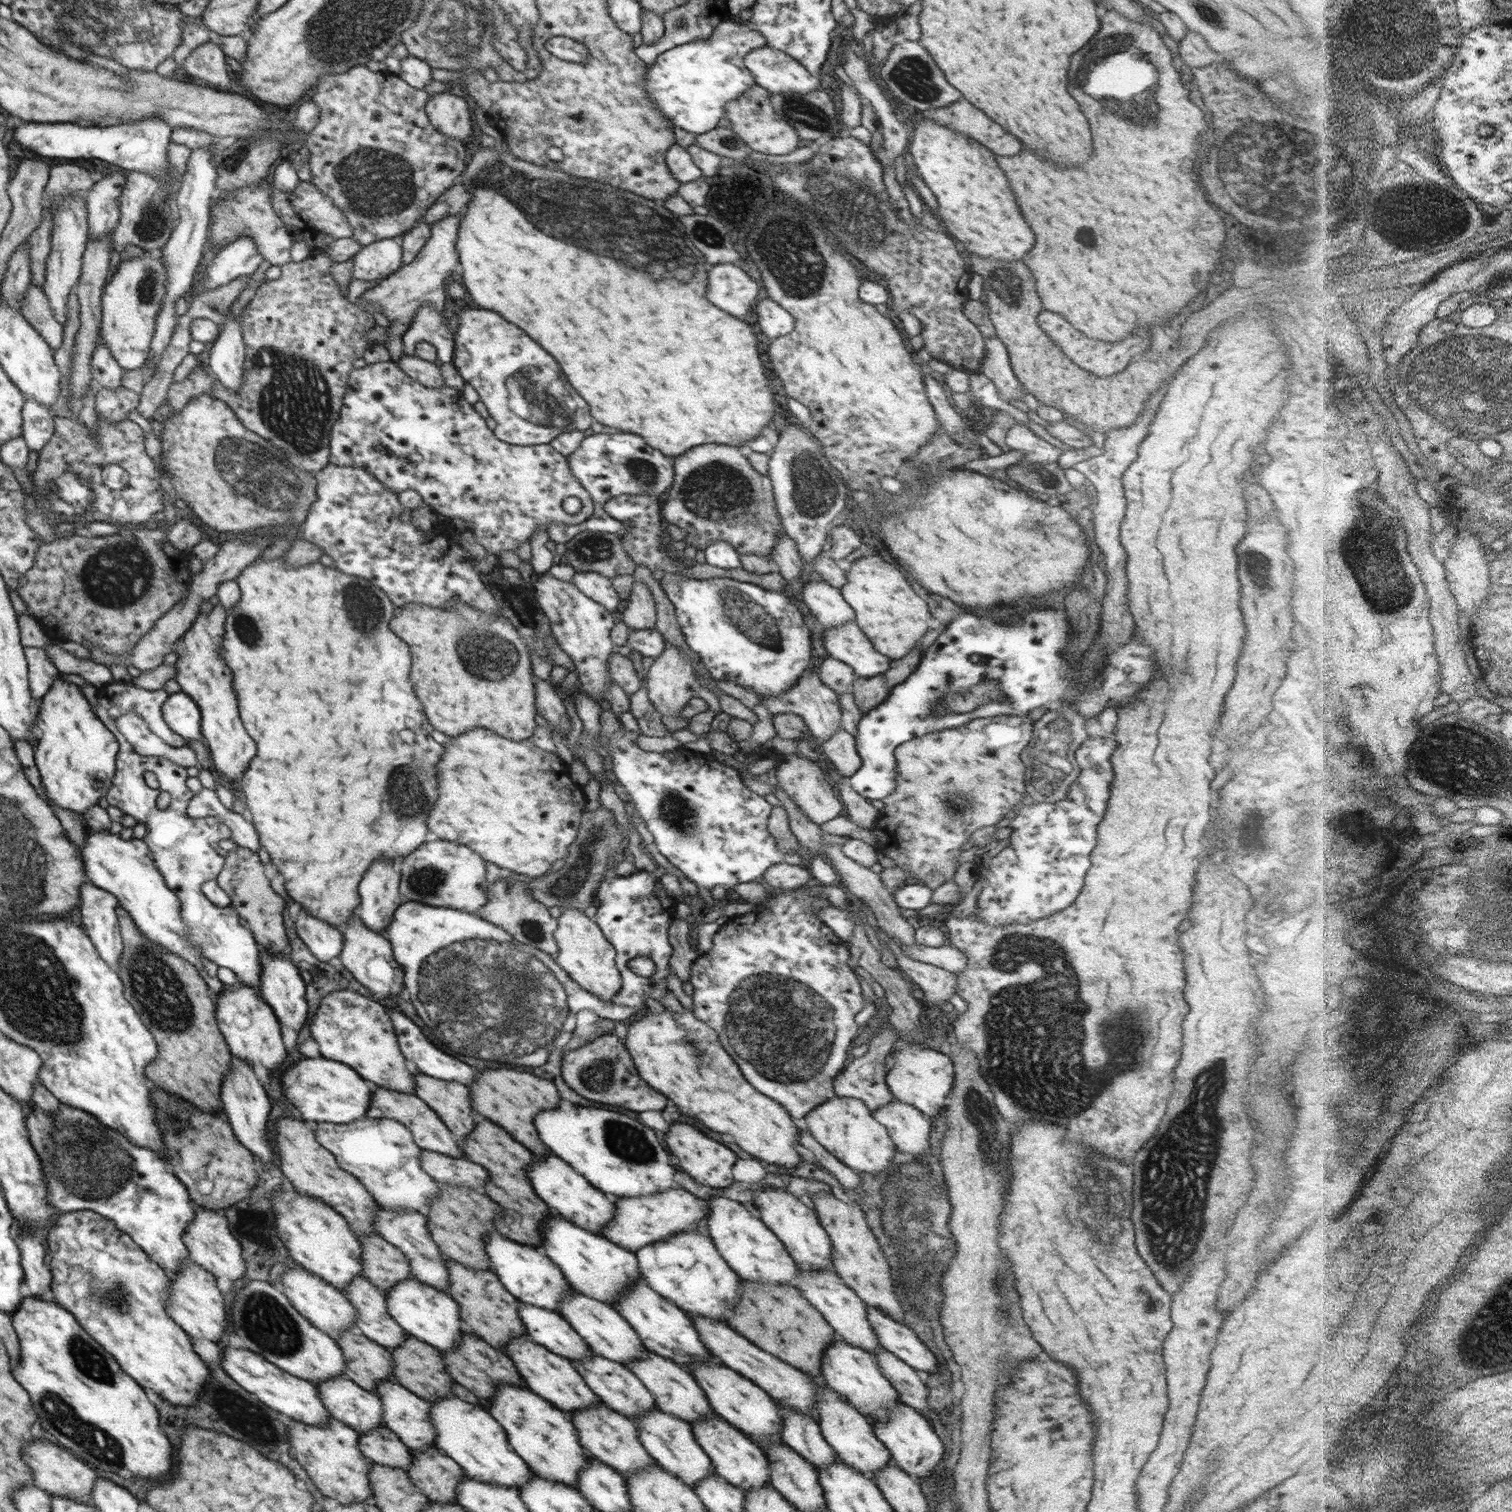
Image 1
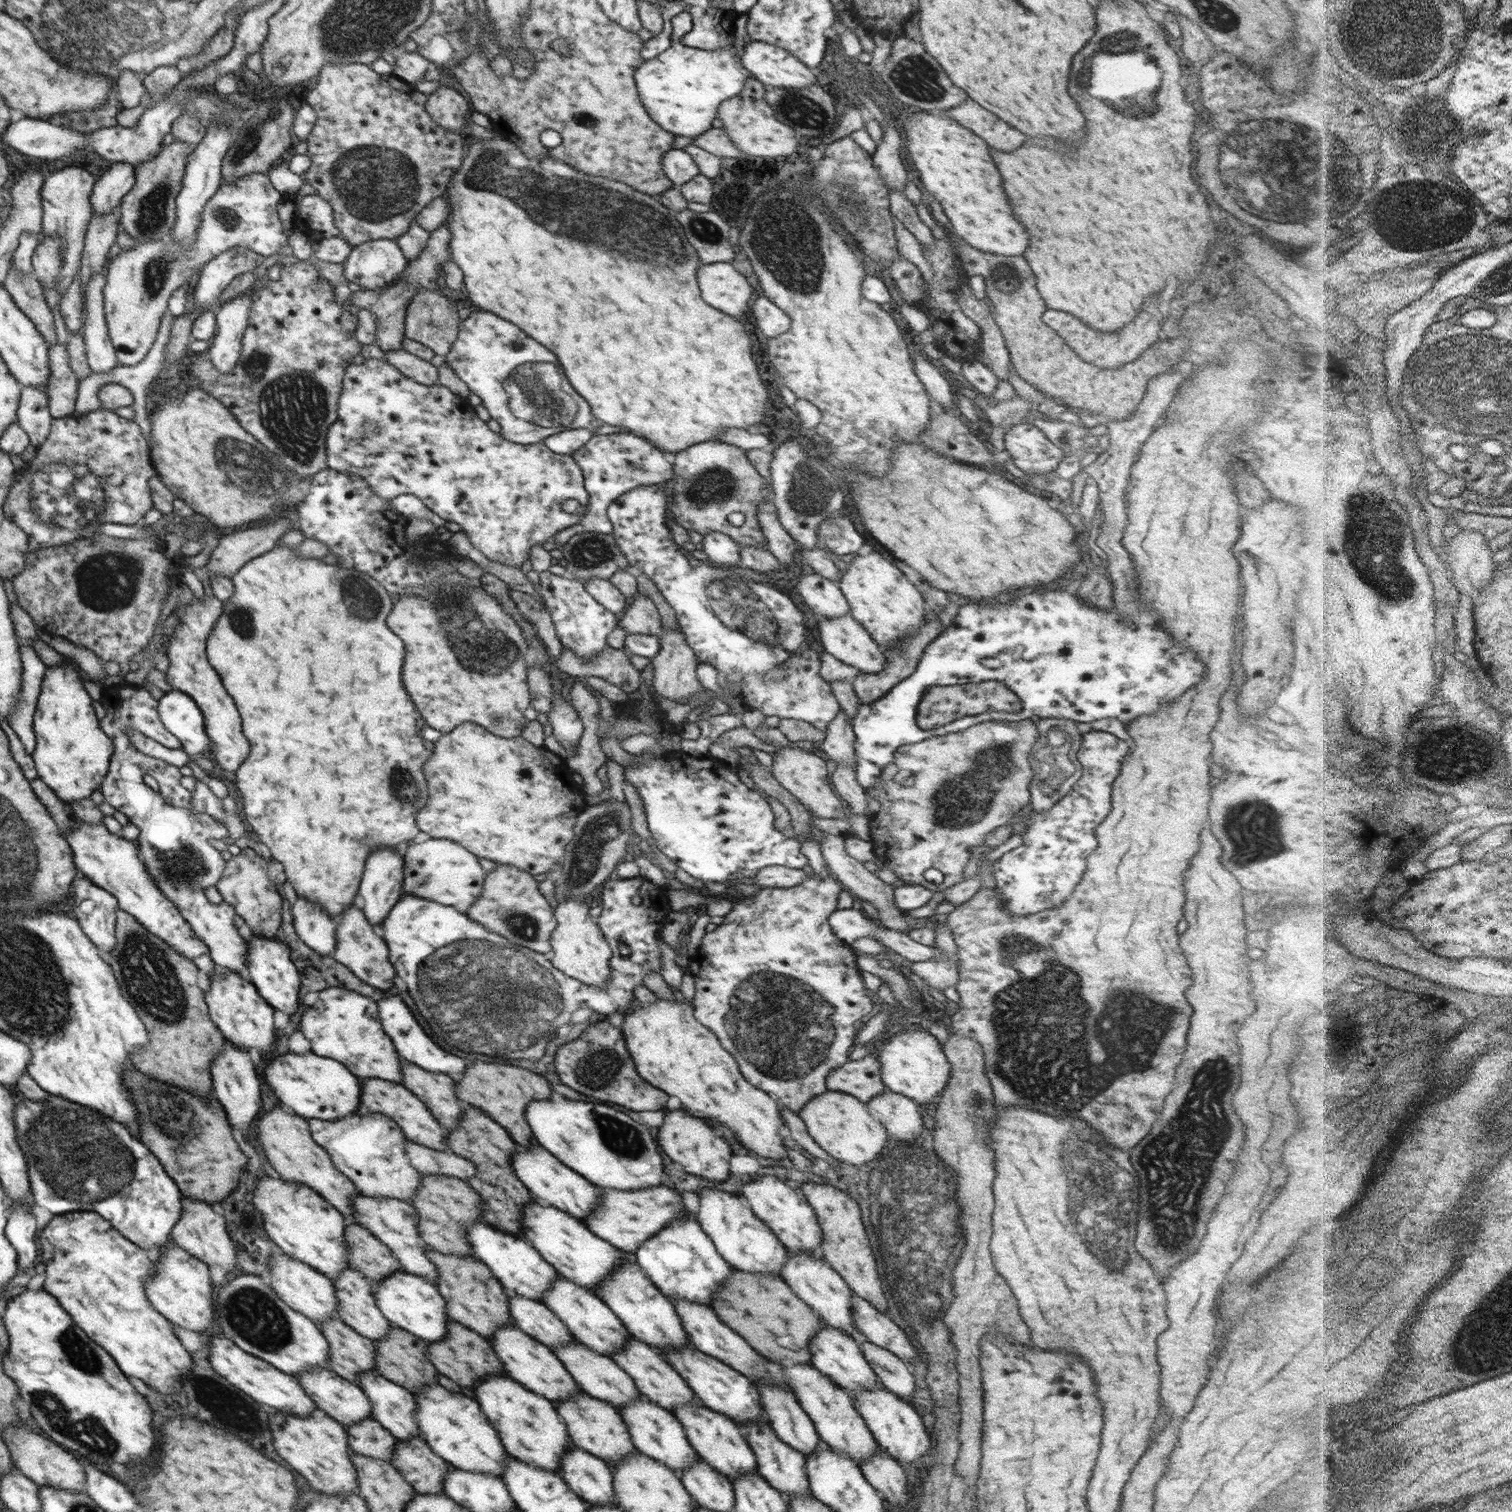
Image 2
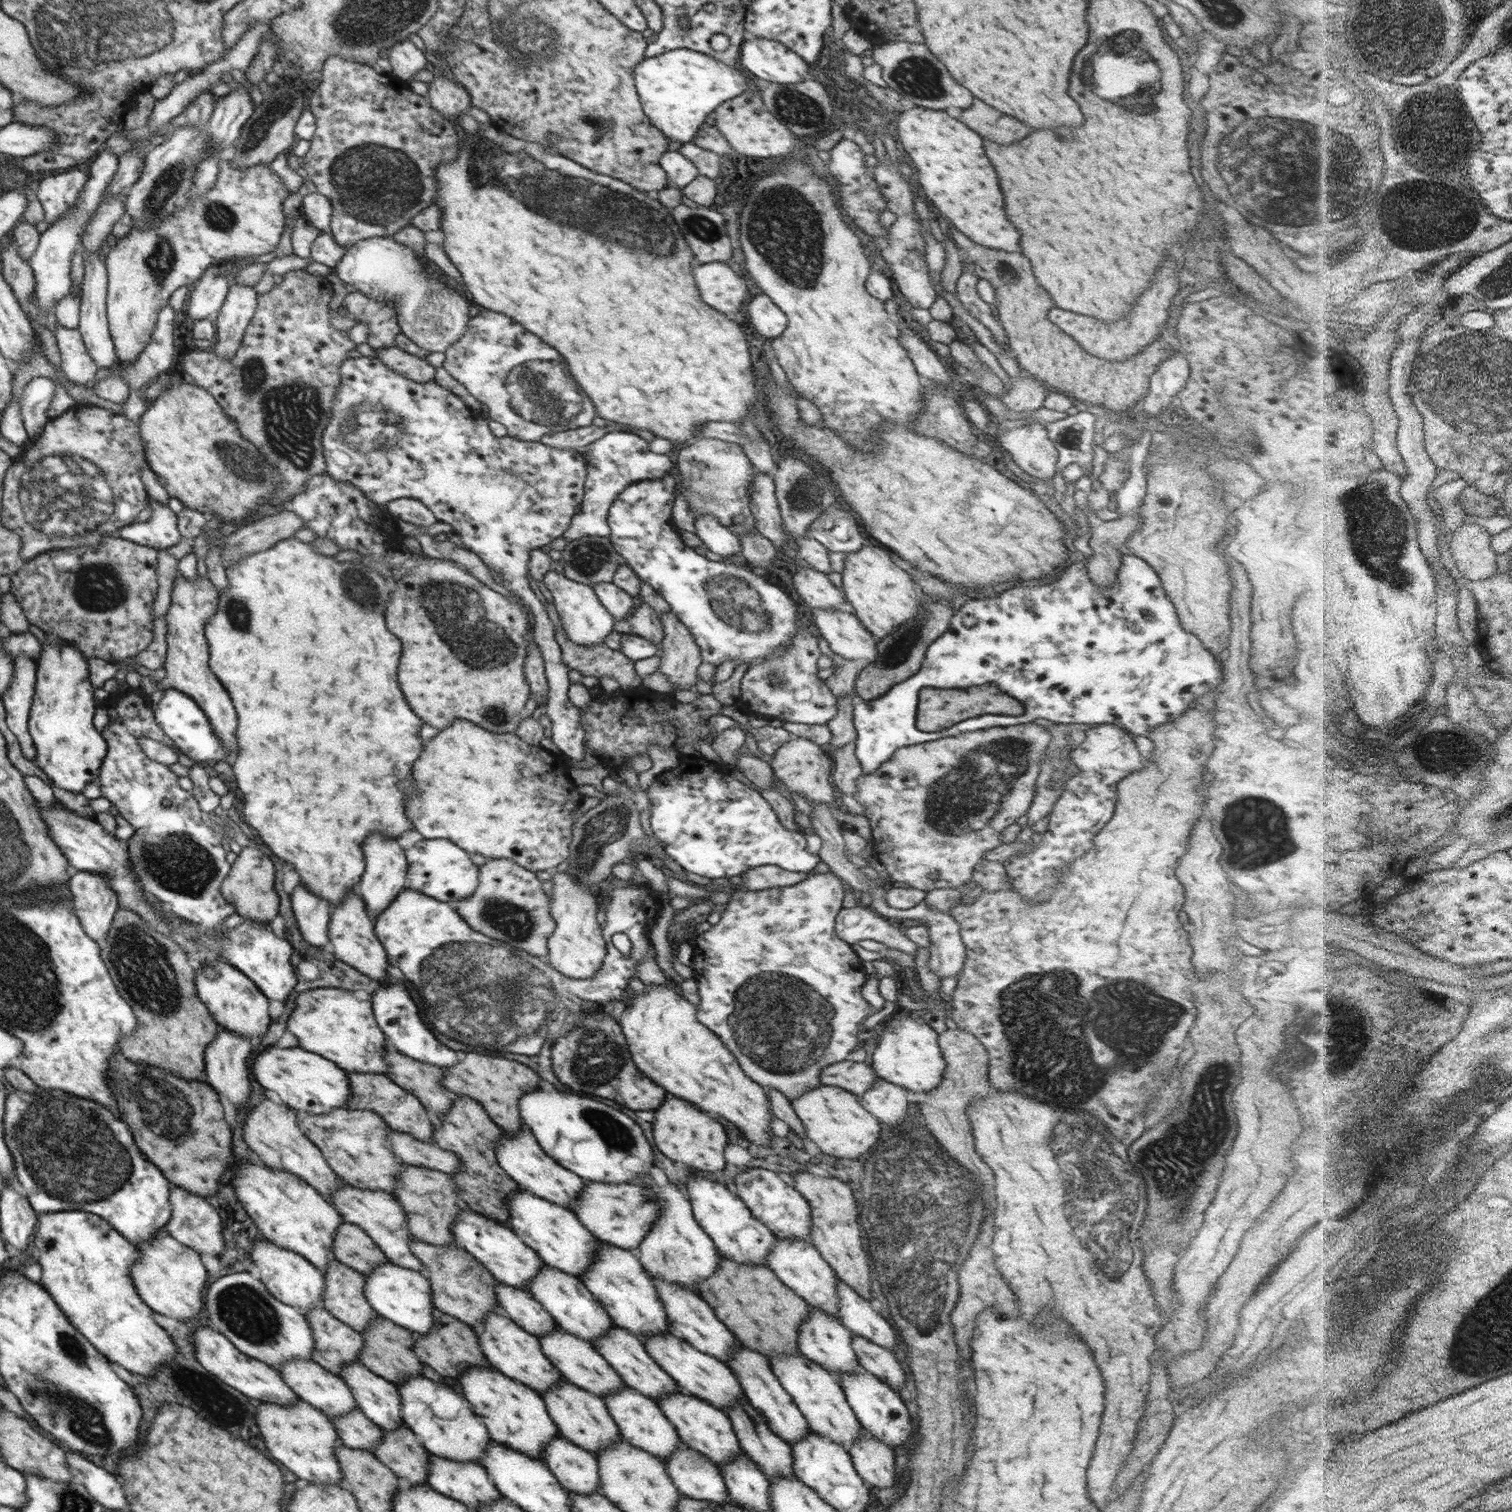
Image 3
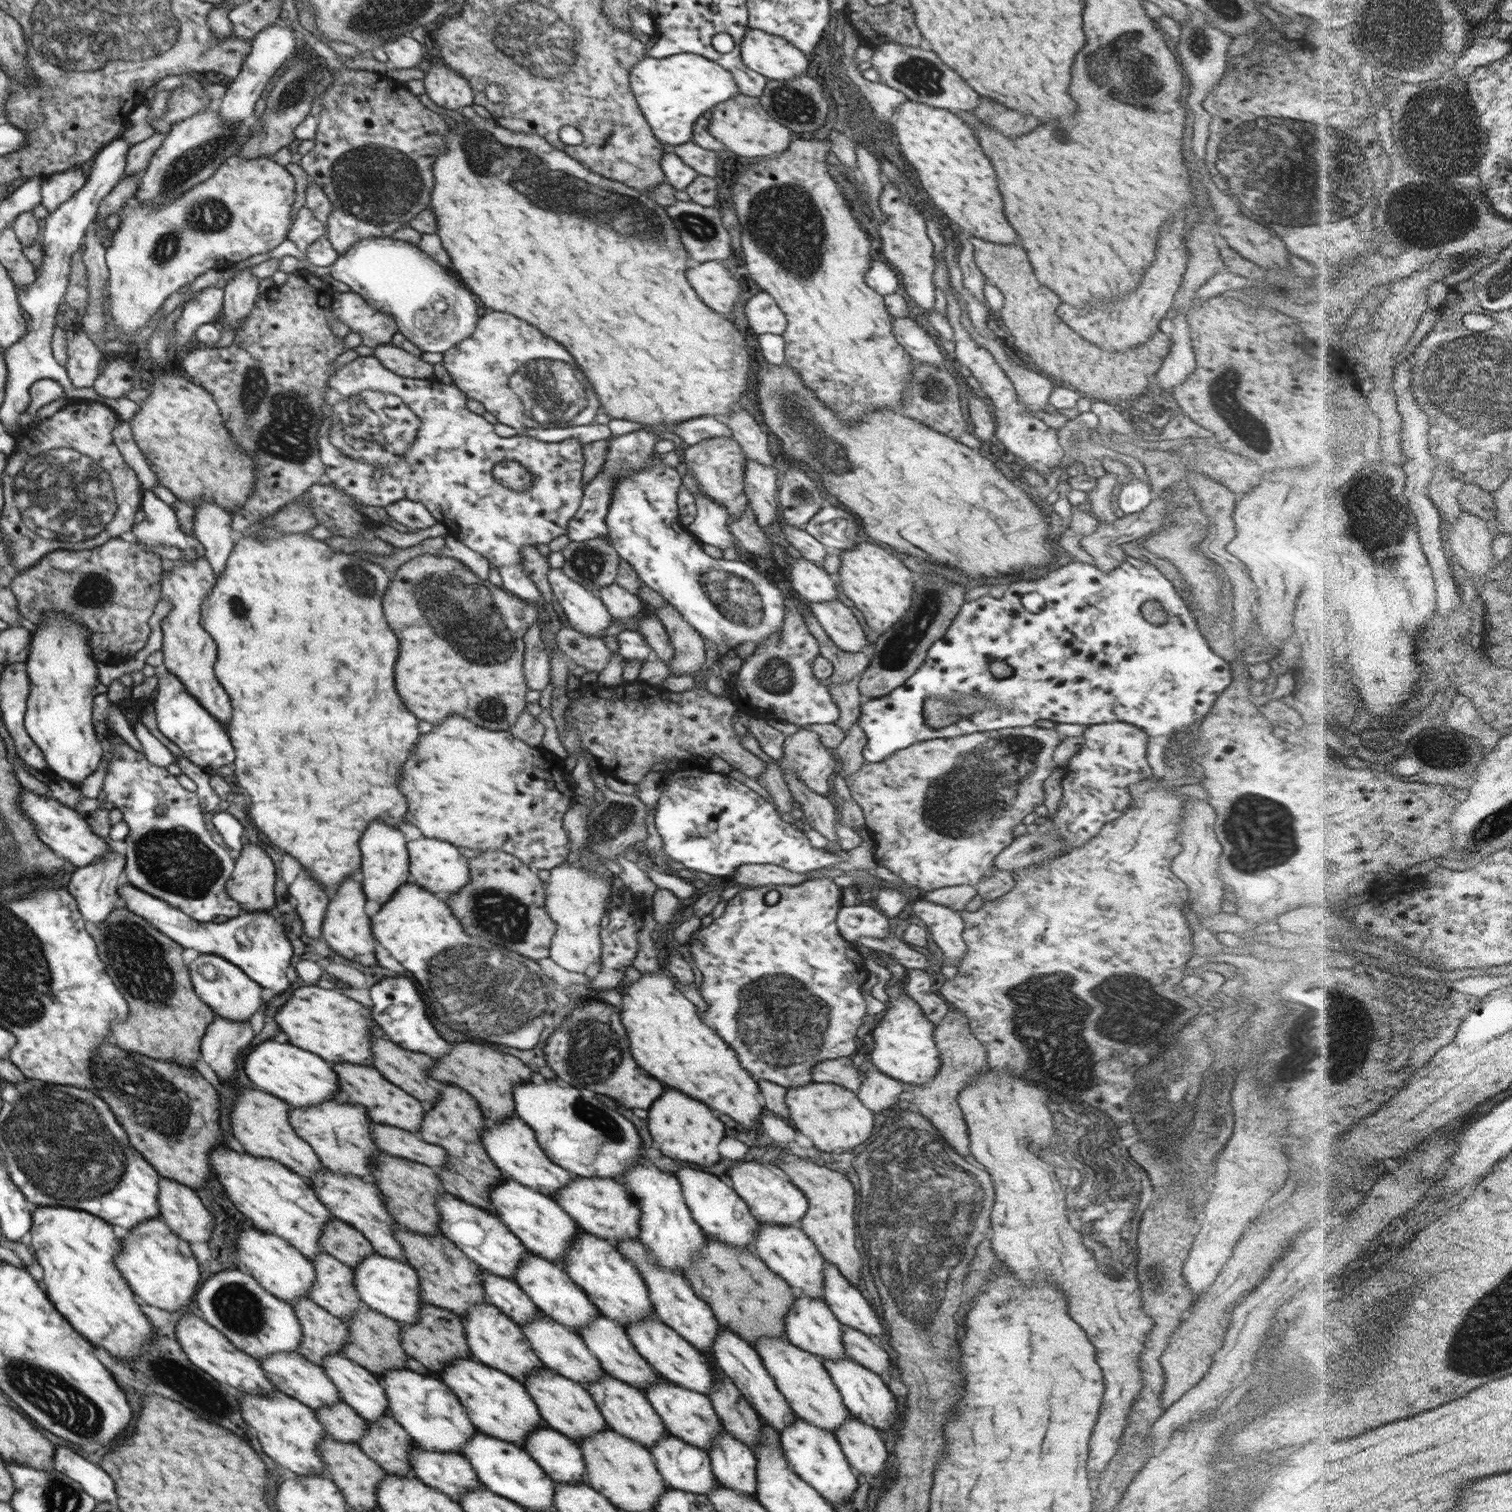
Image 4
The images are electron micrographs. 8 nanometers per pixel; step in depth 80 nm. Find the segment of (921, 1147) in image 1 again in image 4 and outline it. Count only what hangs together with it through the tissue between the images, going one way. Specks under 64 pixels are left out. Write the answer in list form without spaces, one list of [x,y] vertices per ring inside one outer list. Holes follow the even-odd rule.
[[[865,1067],[865,1077],[857,1090],[862,1104],[872,1112],[898,1110],[898,1095],[906,1089],[906,1084],[891,1076],[882,1074],[876,1067]]]

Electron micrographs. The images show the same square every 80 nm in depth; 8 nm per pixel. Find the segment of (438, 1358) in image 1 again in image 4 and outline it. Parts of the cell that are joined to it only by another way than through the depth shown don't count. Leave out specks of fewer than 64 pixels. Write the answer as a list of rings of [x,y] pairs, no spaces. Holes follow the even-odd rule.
[[[364,1306],[357,1308],[344,1323],[350,1335],[350,1340],[342,1348],[344,1357],[376,1375],[394,1369],[406,1369],[405,1360],[410,1356],[402,1349],[402,1339],[399,1335],[400,1323],[397,1320],[392,1320],[389,1316]]]

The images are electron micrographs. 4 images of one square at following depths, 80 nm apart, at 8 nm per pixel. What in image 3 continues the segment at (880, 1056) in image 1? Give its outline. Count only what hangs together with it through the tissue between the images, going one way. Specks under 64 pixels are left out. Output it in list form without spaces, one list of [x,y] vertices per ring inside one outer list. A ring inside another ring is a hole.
[[[847,1059],[825,1066],[819,1076],[822,1085],[843,1088],[859,1098],[877,1078],[872,1066]]]

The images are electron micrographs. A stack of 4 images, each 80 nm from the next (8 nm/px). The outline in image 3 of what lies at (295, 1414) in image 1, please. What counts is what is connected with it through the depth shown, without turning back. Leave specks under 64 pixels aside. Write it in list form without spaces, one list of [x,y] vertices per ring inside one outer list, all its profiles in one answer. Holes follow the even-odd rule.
[[[198,1326],[191,1332],[195,1359],[216,1378],[239,1390],[251,1399],[282,1406],[293,1405],[299,1396],[285,1383],[276,1368],[240,1352],[234,1344],[216,1329]]]

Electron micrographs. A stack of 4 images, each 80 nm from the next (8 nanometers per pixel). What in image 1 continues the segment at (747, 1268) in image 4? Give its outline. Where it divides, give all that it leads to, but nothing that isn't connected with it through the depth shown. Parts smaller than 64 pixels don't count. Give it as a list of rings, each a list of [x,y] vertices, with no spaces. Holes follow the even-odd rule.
[[[741,1280],[739,1288],[739,1303],[730,1309],[726,1324],[762,1351],[784,1360],[808,1375],[820,1375],[821,1358],[826,1354],[826,1348],[834,1344],[838,1337],[824,1320],[822,1313],[792,1284],[766,1286]]]

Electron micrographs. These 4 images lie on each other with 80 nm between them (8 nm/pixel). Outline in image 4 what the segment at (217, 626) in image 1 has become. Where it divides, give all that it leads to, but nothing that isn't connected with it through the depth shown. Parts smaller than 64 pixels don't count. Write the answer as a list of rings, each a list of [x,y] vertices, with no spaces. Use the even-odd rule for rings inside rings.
[[[196,557],[194,562],[188,562],[185,558],[175,562],[175,566],[169,571],[163,572],[161,577],[161,596],[171,605],[166,616],[161,620],[161,631],[163,632],[163,663],[168,671],[176,675],[186,687],[186,690],[196,697],[196,700],[210,713],[215,716],[226,730],[230,728],[232,718],[232,705],[228,693],[220,684],[214,672],[217,661],[218,646],[209,632],[201,625],[201,606],[205,596],[215,585],[215,572],[206,557]]]

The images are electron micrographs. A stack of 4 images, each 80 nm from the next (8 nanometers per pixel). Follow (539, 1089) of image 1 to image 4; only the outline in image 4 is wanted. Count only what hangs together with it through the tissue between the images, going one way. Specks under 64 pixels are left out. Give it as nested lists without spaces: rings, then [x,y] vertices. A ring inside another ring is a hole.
[[[480,1041],[452,1043],[450,1052],[435,1060],[435,1063],[429,1068],[429,1076],[434,1083],[458,1085],[469,1092],[476,1099],[486,1120],[494,1123],[510,1115],[516,1115],[513,1097],[515,1084],[536,1079],[534,1072],[530,1072],[530,1068],[522,1064],[516,1056],[500,1054],[494,1046],[480,1044]]]

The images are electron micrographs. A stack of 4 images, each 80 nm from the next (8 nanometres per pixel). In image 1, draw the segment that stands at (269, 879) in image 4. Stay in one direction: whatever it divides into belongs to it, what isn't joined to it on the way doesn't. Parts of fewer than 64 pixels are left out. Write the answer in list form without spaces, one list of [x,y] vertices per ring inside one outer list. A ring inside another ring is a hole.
[[[239,846],[225,858],[224,869],[217,876],[218,886],[229,896],[230,905],[248,922],[249,930],[259,945],[271,953],[285,953],[289,947],[284,921],[285,900],[270,887],[264,866],[256,851]]]

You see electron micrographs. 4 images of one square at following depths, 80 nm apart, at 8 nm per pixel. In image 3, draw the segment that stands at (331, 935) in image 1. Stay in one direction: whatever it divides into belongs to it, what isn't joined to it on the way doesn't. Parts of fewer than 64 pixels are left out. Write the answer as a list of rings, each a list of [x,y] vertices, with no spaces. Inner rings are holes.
[[[298,883],[291,892],[291,905],[302,936],[313,947],[329,950],[328,923],[331,904]]]

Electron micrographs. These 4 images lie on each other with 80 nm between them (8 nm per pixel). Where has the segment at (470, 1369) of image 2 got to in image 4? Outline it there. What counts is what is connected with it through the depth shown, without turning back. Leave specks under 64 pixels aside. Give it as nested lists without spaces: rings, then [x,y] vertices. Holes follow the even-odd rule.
[[[428,1303],[419,1306],[419,1317],[414,1324],[400,1323],[399,1335],[406,1354],[432,1372],[440,1372],[450,1361],[456,1359],[474,1359],[466,1343],[461,1318],[449,1310]]]

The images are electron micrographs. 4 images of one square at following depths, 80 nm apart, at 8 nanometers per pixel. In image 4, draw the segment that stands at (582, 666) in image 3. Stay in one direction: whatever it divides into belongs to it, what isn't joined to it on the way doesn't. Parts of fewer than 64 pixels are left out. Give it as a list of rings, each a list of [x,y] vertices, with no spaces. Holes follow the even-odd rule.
[[[561,623],[560,631],[555,636],[557,648],[568,658],[584,666],[587,671],[600,674],[613,658],[615,652],[608,649],[602,639],[585,637],[572,627]]]

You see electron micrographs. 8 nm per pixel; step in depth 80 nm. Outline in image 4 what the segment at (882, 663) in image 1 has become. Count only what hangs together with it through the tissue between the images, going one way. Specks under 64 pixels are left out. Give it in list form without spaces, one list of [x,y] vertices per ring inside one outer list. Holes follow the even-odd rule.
[[[839,599],[811,603],[809,608],[838,648],[851,653],[869,652],[868,643],[871,636],[866,636],[852,608]]]

